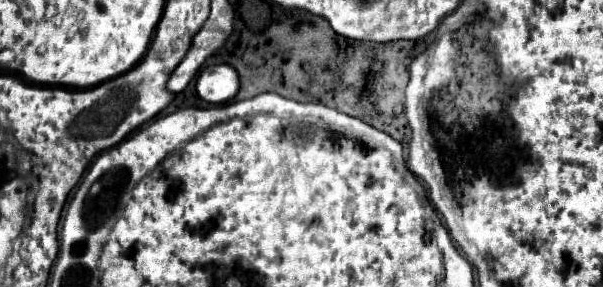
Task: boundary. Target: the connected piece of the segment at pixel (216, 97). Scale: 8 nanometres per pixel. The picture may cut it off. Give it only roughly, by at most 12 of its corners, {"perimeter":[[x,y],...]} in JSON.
{"perimeter":[[208,65],[198,95],[214,105],[232,101],[240,75],[230,65]]}

